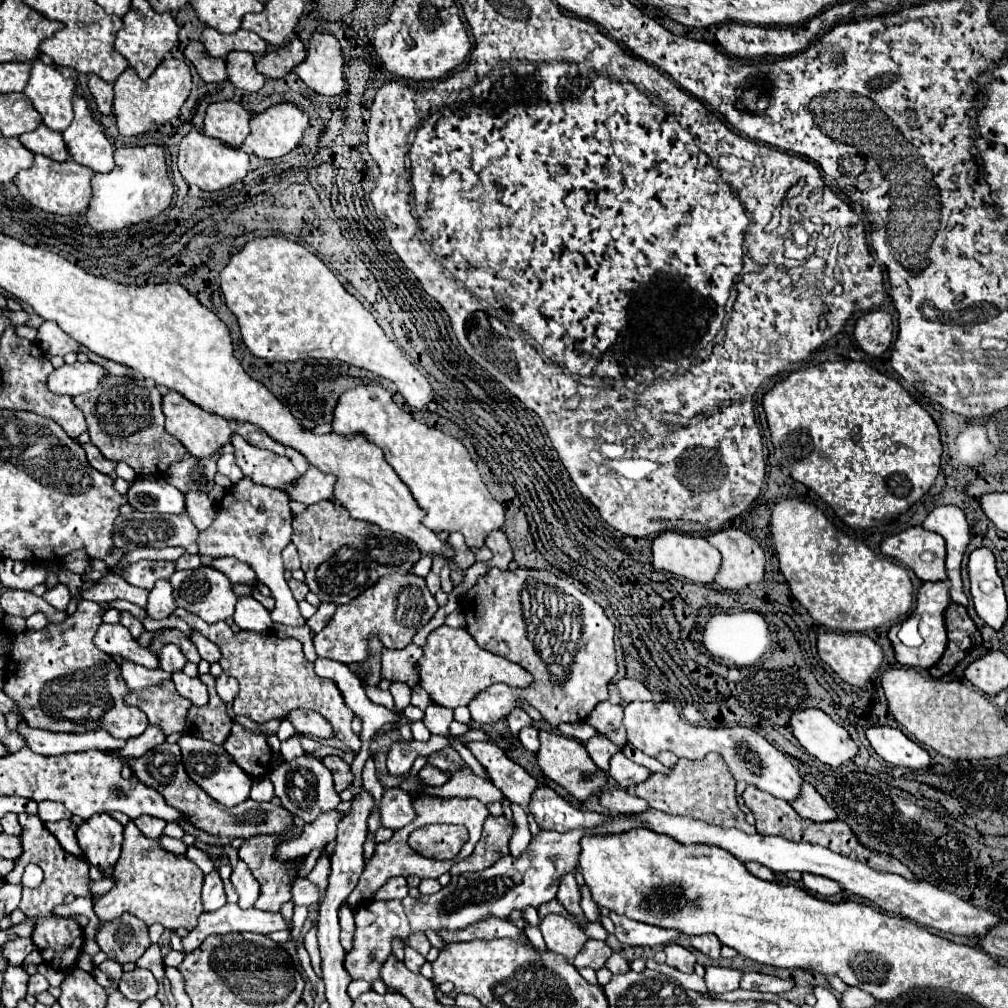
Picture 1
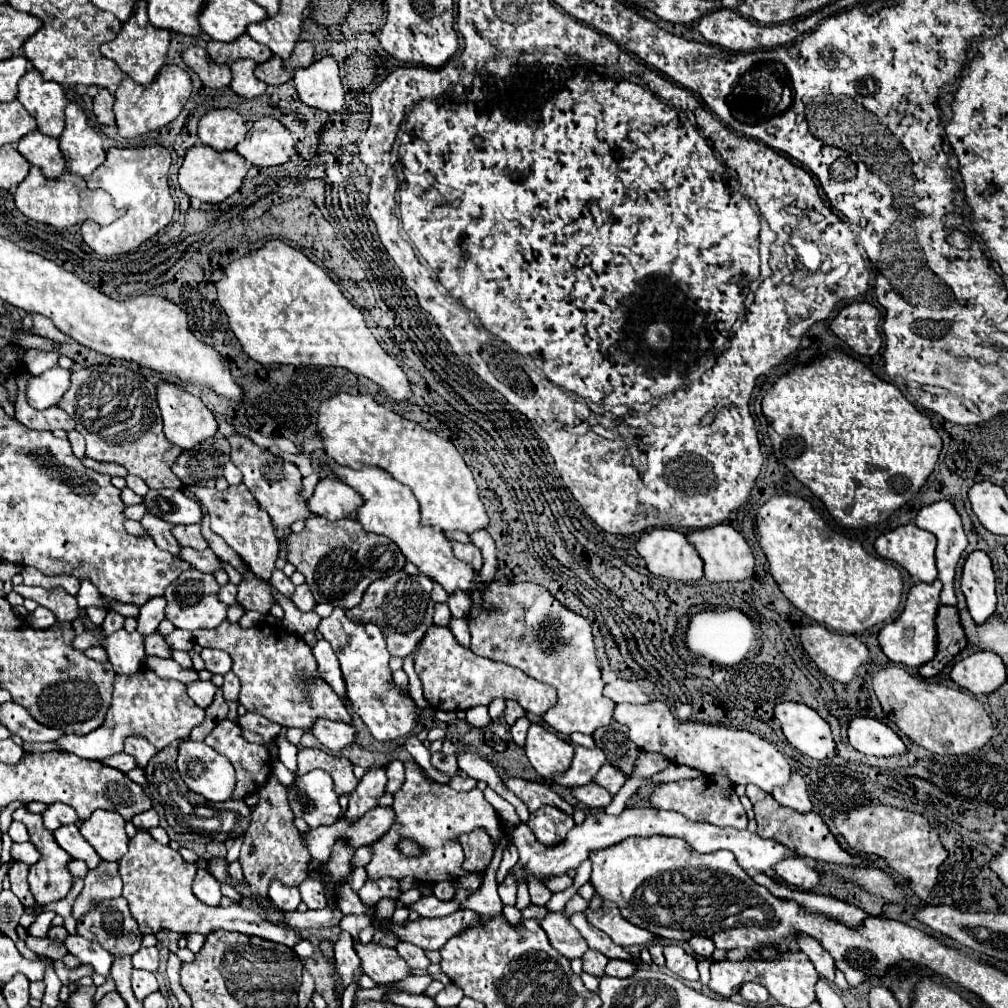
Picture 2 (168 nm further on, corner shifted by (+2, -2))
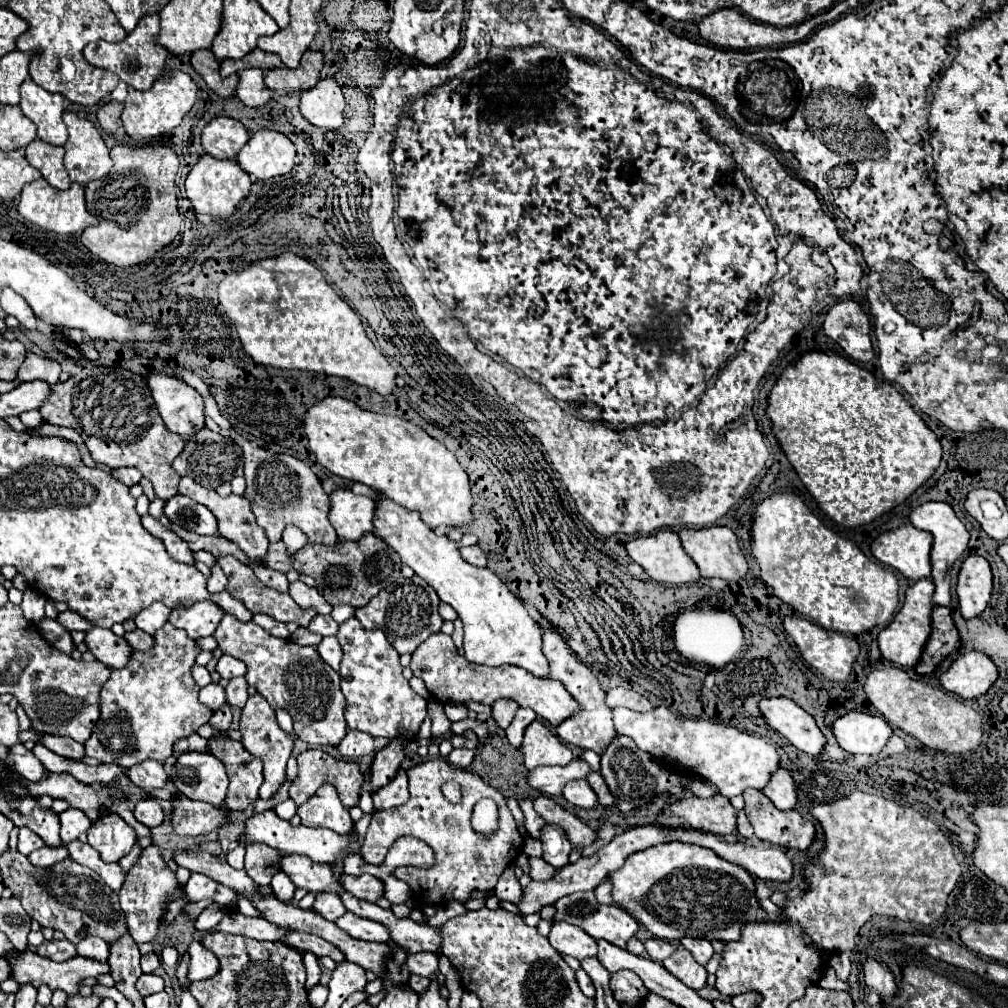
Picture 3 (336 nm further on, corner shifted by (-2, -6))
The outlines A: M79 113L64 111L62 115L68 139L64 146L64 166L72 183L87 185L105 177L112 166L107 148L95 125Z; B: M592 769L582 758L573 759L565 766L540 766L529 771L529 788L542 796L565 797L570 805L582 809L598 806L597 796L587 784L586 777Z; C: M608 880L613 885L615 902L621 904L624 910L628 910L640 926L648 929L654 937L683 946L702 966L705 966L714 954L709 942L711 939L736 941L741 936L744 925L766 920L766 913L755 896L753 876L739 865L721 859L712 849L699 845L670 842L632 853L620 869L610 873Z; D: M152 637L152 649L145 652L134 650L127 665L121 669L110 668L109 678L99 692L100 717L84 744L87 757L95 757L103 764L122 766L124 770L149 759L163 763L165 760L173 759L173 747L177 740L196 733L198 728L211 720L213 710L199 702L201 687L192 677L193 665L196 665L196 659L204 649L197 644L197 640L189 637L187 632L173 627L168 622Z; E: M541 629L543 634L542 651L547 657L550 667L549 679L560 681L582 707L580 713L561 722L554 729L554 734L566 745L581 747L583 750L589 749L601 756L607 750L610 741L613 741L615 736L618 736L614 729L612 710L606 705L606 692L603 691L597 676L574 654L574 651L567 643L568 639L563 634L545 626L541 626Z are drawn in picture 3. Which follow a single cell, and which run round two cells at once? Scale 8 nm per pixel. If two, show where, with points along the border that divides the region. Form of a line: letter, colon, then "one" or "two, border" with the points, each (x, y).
A: one
B: two, border (585, 779), (570, 780), (562, 789), (562, 794)
C: two, border (709, 940), (701, 937), (684, 936), (676, 942)
D: one
E: one

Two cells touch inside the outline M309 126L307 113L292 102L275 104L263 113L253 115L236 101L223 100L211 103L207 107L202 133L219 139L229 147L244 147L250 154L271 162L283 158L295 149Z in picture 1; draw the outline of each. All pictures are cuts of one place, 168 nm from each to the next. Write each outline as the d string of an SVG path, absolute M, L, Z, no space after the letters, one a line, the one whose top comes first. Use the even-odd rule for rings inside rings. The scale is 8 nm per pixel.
M216 101L207 107L202 133L229 147L242 148L252 116L236 101Z
M292 102L275 104L263 113L254 114L250 121L250 132L245 138L244 149L262 160L274 161L283 158L301 142L303 133L308 129L307 113Z

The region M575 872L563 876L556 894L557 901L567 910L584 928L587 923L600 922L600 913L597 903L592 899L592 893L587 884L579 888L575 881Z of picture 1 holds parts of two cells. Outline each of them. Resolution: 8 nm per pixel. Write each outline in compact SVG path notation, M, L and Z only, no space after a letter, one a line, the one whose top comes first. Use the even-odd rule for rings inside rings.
M575 872L563 876L556 894L557 901L567 910L579 923L579 927L584 928L590 921L587 920L580 906L580 891L575 881Z
M587 884L581 885L580 891L580 906L587 920L591 922L600 922L600 913L597 903L592 899L592 893Z

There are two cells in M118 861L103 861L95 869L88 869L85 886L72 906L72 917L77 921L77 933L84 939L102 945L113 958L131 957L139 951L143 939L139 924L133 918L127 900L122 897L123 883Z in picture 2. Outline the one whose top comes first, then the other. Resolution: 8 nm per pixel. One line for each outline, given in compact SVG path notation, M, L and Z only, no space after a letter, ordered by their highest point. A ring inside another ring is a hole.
M103 861L95 869L88 869L85 886L72 906L72 917L79 920L100 903L122 896L123 883L118 871L118 861Z
M122 896L100 903L76 922L76 930L81 937L102 945L103 949L109 951L113 958L131 957L139 951L142 945L141 941L144 935L129 910L127 900Z

